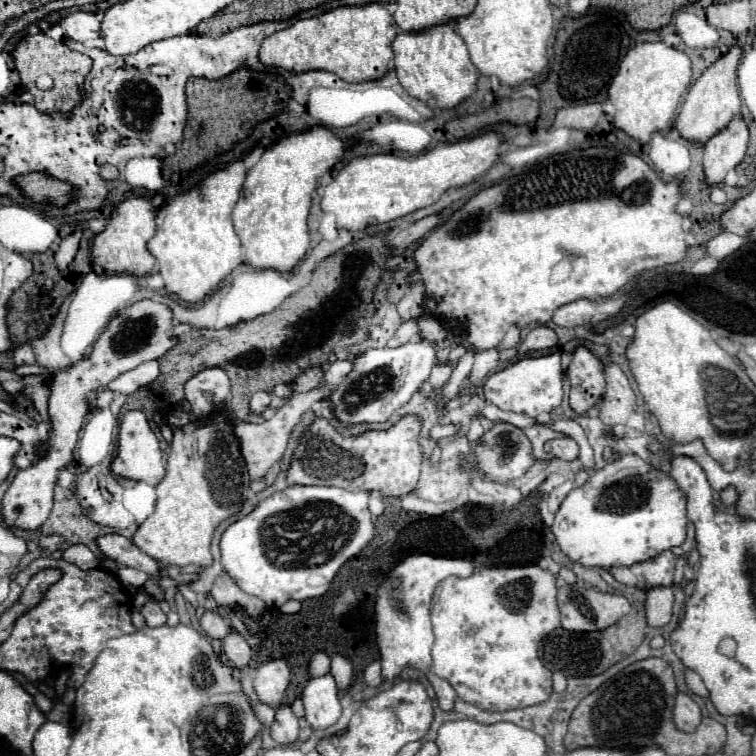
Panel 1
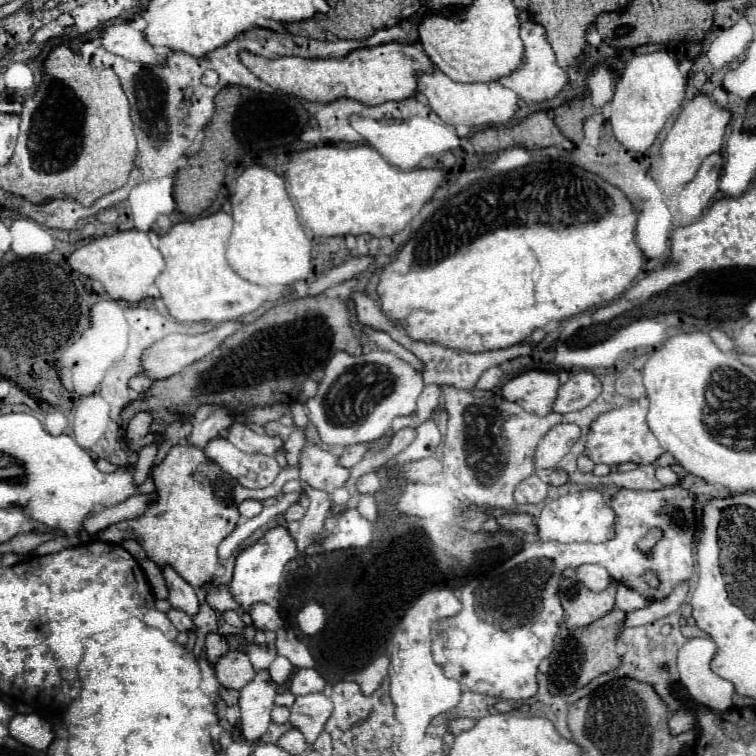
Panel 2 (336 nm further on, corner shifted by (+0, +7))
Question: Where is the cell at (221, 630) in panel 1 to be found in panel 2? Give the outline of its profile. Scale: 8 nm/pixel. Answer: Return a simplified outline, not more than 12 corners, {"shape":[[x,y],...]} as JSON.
{"shape":[[207,635],[207,661],[215,665],[229,649],[221,635]]}

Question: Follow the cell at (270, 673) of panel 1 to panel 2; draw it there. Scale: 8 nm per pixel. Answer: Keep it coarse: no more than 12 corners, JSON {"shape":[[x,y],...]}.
{"shape":[[259,671],[239,693],[239,727],[257,741],[271,723],[277,683]]}

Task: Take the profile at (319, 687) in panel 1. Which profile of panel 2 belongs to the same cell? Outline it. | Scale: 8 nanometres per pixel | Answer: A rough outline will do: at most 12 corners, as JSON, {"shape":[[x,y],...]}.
{"shape":[[323,693],[301,695],[289,723],[313,745],[331,717]]}

